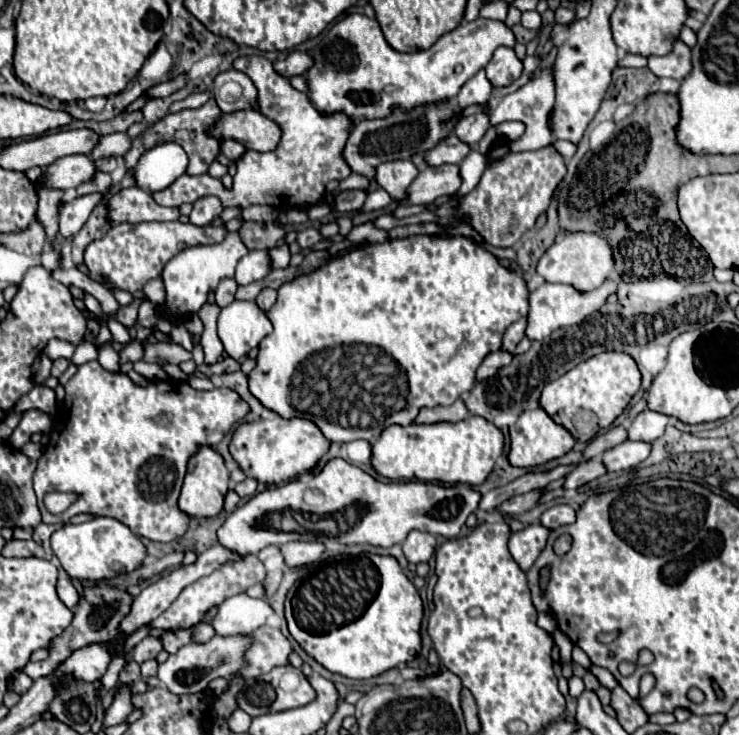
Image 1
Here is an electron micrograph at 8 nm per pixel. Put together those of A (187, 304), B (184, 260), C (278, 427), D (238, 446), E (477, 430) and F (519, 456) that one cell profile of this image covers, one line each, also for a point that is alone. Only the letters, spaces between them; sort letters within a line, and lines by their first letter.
A B
C D
E
F

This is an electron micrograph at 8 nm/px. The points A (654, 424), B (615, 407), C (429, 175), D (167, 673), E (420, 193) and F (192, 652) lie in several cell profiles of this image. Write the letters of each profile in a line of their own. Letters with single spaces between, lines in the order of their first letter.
A
B
C E
D F

